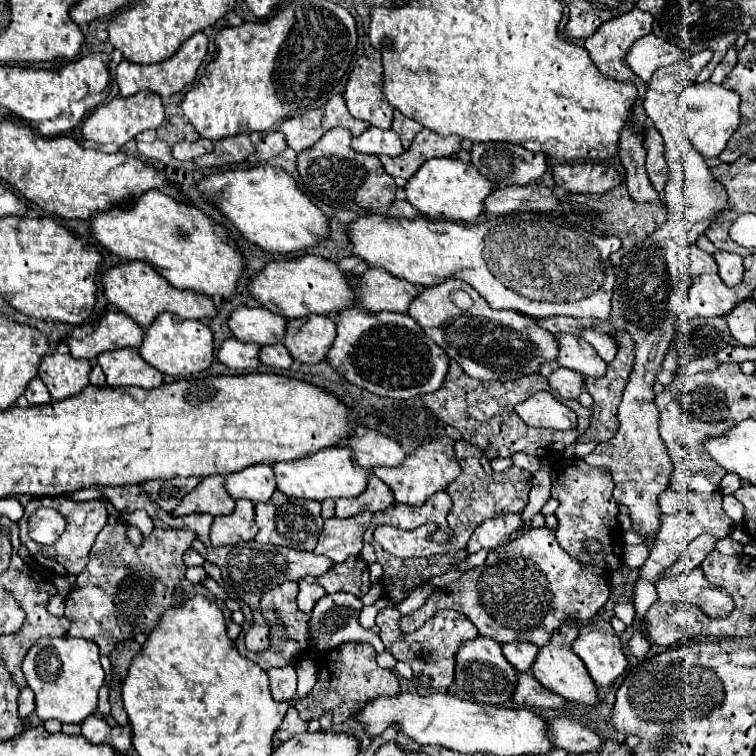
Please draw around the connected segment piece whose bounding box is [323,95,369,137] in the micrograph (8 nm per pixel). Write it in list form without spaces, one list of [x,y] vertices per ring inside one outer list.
[[[333,95],[327,101],[323,111],[325,111],[323,113],[323,129],[325,131],[333,129],[333,127],[345,127],[345,129],[351,131],[353,137],[359,137],[369,127],[365,121],[359,121],[349,113],[349,109],[345,105],[345,99],[341,95]]]

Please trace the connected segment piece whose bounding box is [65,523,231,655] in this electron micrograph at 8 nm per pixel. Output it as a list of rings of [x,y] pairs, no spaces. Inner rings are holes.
[[[121,523],[105,525],[91,547],[85,573],[77,577],[71,593],[65,599],[65,617],[71,619],[69,635],[91,639],[99,645],[101,655],[109,655],[115,649],[117,641],[123,643],[139,633],[149,635],[159,625],[161,615],[169,607],[181,605],[183,597],[179,599],[171,597],[173,587],[177,585],[185,589],[185,597],[193,597],[199,593],[215,601],[225,615],[225,623],[231,623],[231,611],[225,607],[223,601],[207,593],[201,585],[191,585],[185,579],[185,565],[181,555],[185,553],[185,549],[191,547],[193,539],[195,539],[193,531],[155,529],[151,537],[143,539],[143,545],[135,549],[127,541],[125,527]],[[103,629],[113,629],[111,631],[113,637],[107,637]]]

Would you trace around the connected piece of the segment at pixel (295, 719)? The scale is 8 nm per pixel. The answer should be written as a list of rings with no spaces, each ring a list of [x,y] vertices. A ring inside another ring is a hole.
[[[289,707],[283,723],[279,725],[279,729],[277,729],[275,735],[273,735],[273,747],[279,747],[283,741],[287,741],[287,739],[289,739],[291,735],[295,735],[295,733],[307,731],[307,727],[309,727],[309,723],[299,717],[297,709],[295,709],[295,707]]]

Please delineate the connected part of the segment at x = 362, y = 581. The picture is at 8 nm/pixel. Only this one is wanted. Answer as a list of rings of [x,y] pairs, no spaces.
[[[355,557],[349,563],[333,565],[321,577],[305,577],[307,583],[319,583],[327,593],[347,591],[357,597],[363,597],[369,589],[369,567],[361,557]]]

